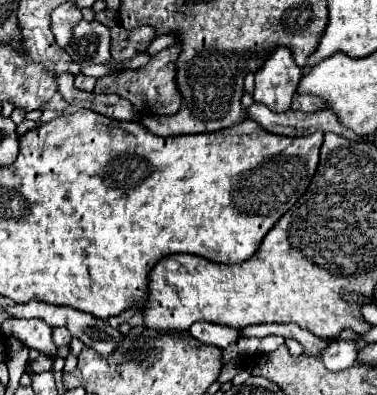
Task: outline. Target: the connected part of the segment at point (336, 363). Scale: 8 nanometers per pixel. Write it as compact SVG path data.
M336 341L336 343L330 343L326 349L322 349L320 357L326 365L326 369L330 371L342 371L342 369L348 369L354 365L356 361L356 343L352 341Z

